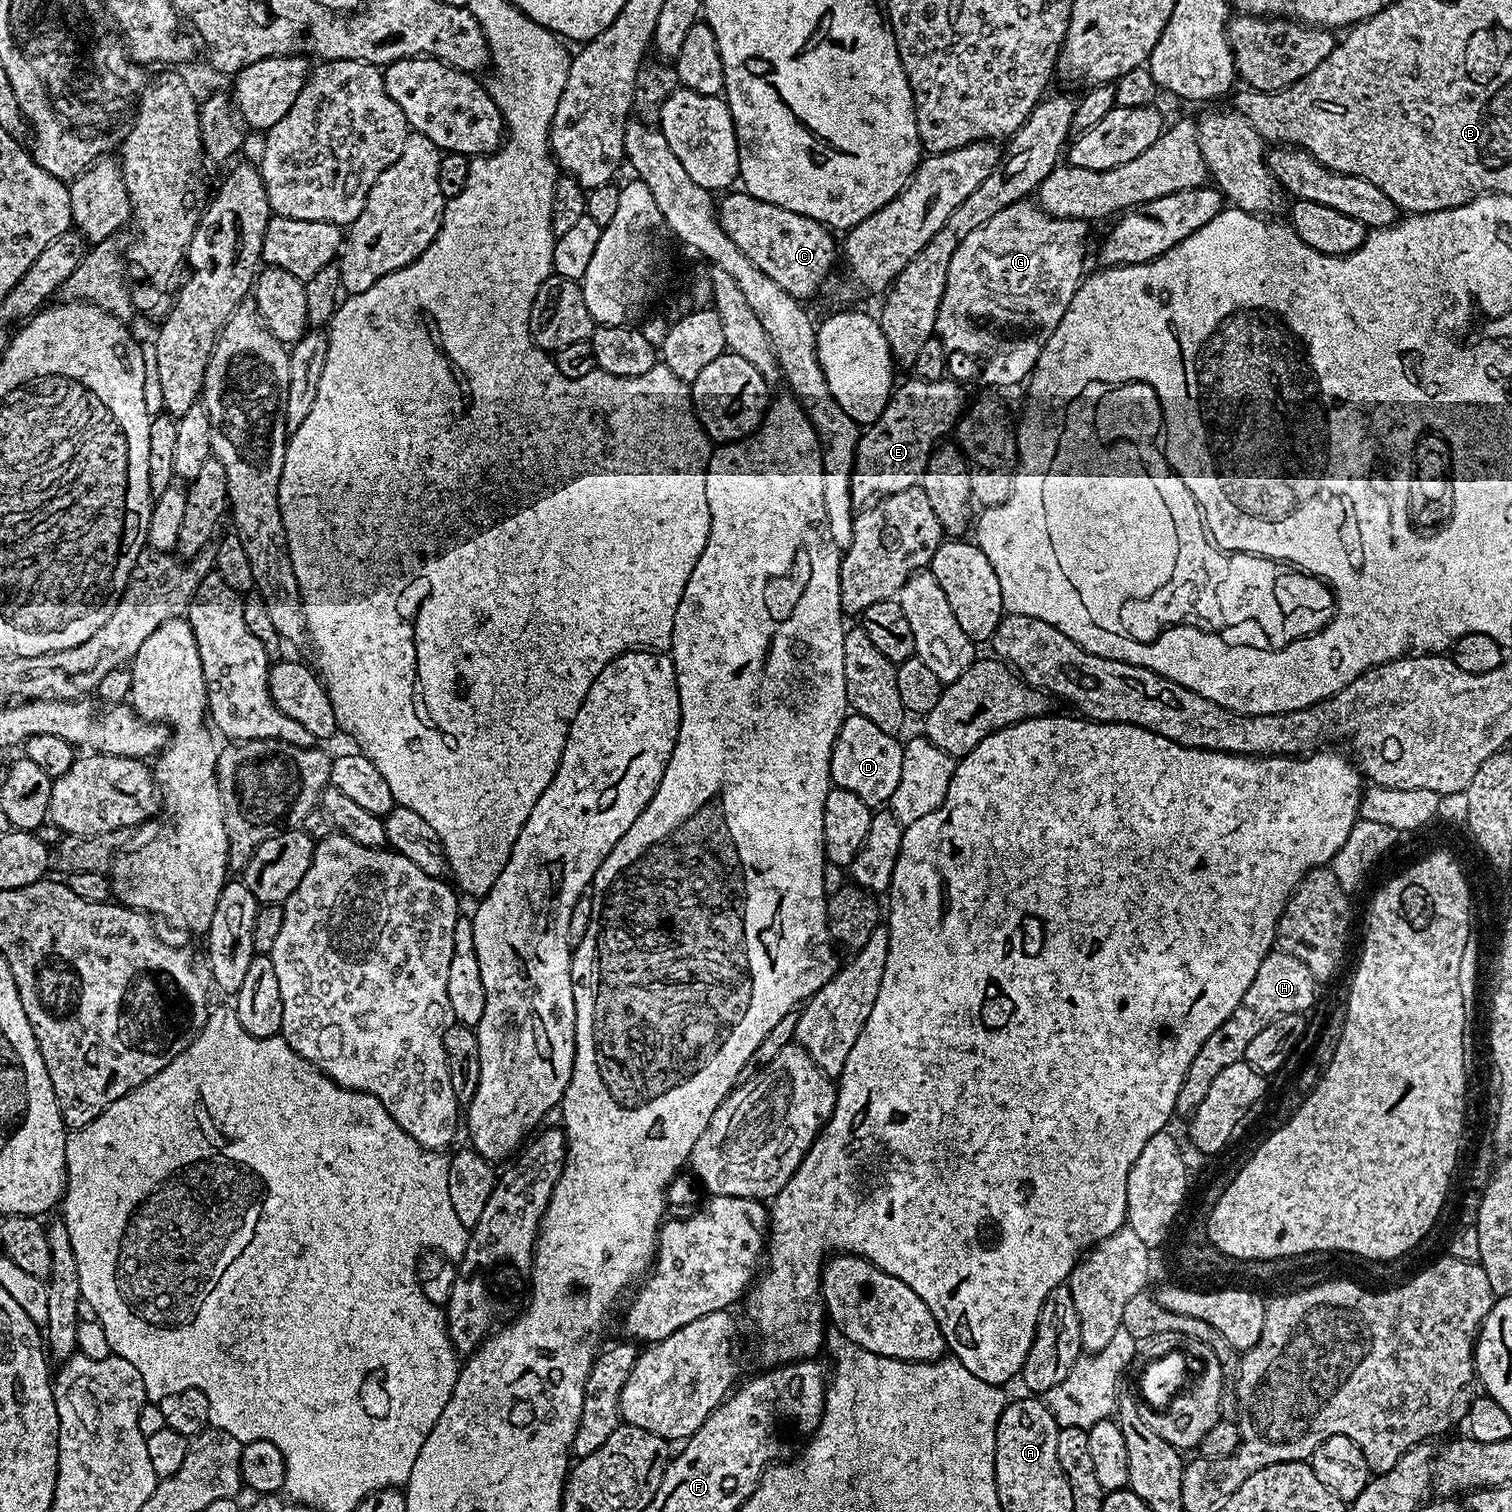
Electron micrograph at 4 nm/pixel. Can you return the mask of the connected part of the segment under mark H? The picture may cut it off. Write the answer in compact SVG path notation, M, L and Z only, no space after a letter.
M1273 950L1262 960L1262 965L1255 974L1254 982L1250 982L1250 987L1242 996L1242 1002L1235 1007L1234 1014L1202 1042L1202 1050L1194 1054L1194 1062L1190 1062L1190 1070L1186 1070L1186 1078L1182 1082L1182 1090L1178 1090L1176 1099L1177 1117L1191 1117L1192 1111L1206 1098L1206 1090L1210 1090L1210 1082L1226 1066L1244 1059L1244 1048L1250 1046L1254 1034L1258 1034L1263 1027L1274 1022L1275 1018L1282 1014L1307 1013L1316 1000L1316 988L1318 982L1310 974L1310 968L1304 962L1294 958L1289 952Z

